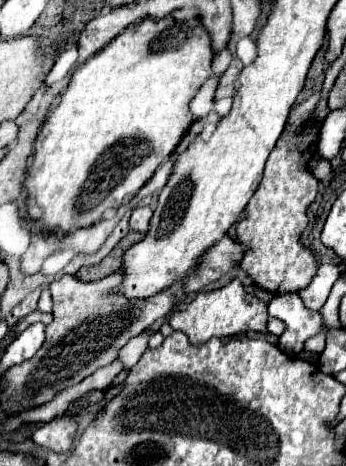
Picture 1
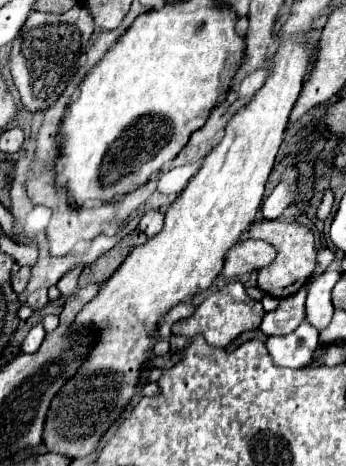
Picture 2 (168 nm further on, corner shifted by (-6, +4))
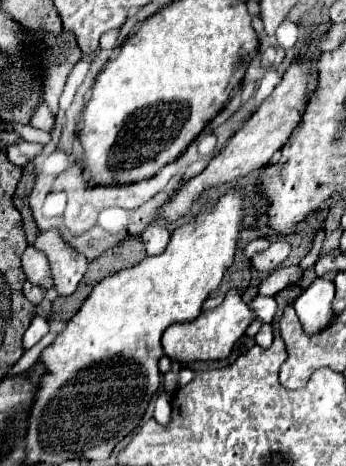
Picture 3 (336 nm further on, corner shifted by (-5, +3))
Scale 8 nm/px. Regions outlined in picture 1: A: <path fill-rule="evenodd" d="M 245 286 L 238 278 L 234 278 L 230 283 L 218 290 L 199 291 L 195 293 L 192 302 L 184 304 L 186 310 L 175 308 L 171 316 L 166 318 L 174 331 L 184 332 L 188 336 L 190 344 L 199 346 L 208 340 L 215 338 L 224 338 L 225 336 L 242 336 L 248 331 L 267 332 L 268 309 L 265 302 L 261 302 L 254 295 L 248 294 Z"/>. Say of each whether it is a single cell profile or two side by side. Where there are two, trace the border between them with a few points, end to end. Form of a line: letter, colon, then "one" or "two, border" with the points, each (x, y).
A: one

